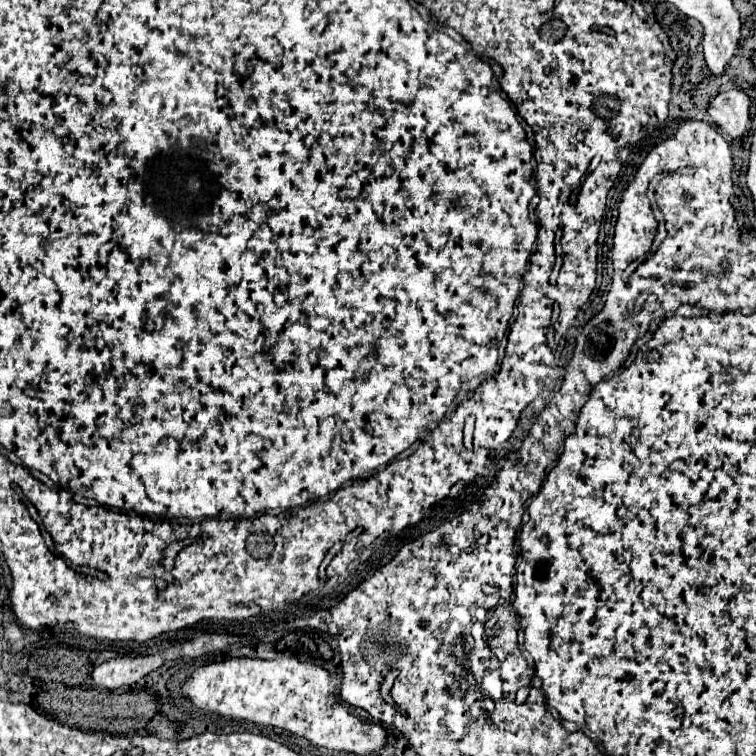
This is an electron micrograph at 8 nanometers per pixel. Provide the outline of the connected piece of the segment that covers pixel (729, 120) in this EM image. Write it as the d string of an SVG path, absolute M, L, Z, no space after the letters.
M723 91L711 101L709 115L727 137L737 139L749 125L749 97L743 91Z

